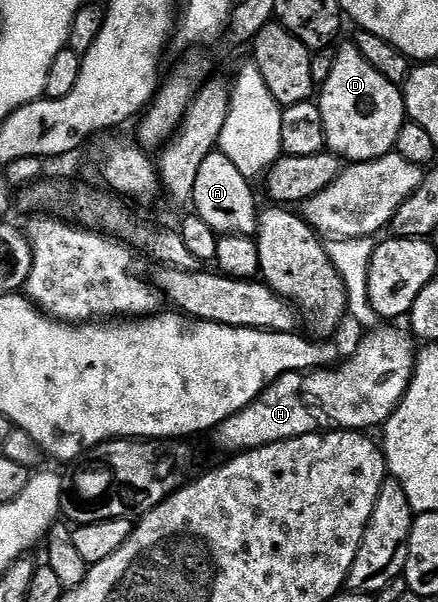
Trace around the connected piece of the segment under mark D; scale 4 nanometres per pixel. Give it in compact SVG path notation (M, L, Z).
M356 42L343 43L336 48L337 56L329 67L329 76L326 77L325 84L322 87L320 84L319 87L319 106L323 113L325 146L342 161L348 161L350 164L370 163L373 159L390 154L396 148L397 138L401 136L401 131L407 122L405 96L398 84L387 81L383 73L377 72L363 58L363 53L359 53Z

